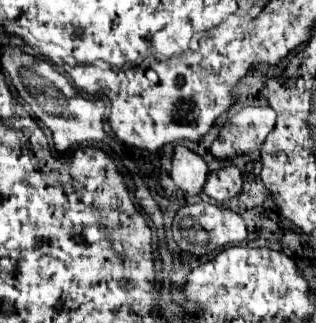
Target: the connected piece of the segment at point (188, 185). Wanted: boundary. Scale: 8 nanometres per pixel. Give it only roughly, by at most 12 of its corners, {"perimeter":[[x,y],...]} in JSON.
{"perimeter":[[176,146],[174,184],[188,196],[202,192],[208,166],[196,152]]}

